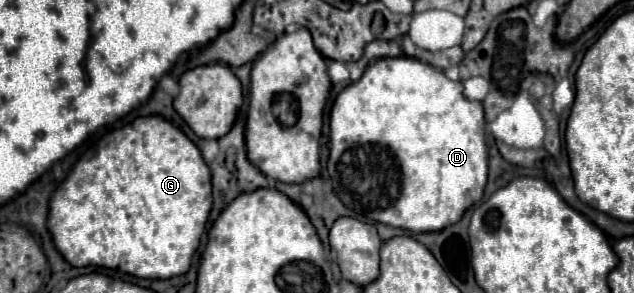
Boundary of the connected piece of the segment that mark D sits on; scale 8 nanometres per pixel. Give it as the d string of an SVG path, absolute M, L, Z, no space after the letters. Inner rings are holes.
M383 57L373 61L363 77L359 81L353 81L347 85L335 99L333 109L331 109L331 151L329 151L329 161L327 161L327 171L333 181L333 189L337 197L355 213L377 221L385 223L391 227L401 227L409 229L413 233L427 233L427 231L441 231L453 223L457 223L467 207L477 203L483 195L485 183L487 183L487 145L485 145L485 117L483 117L483 105L479 101L469 101L463 97L463 85L461 81L453 81L445 77L443 71L437 71L431 65L425 65L419 59L413 57Z

